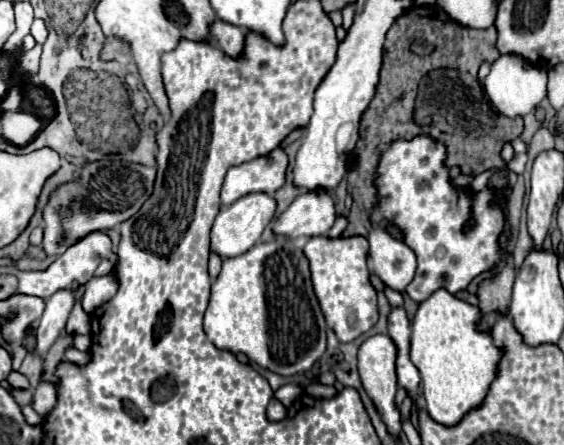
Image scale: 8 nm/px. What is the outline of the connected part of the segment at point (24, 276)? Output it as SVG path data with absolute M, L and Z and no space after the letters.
M93 232L93 236L85 236L85 240L77 242L73 248L69 248L69 252L61 254L47 270L43 270L43 272L17 272L17 278L19 278L17 294L27 294L27 296L37 296L37 298L47 300L57 290L83 286L93 278L93 272L97 270L99 262L109 256L111 256L109 236L103 232Z

